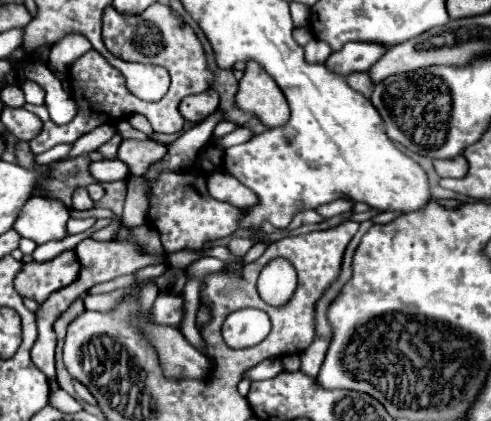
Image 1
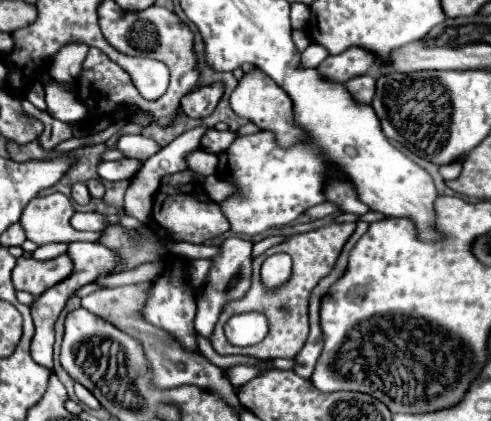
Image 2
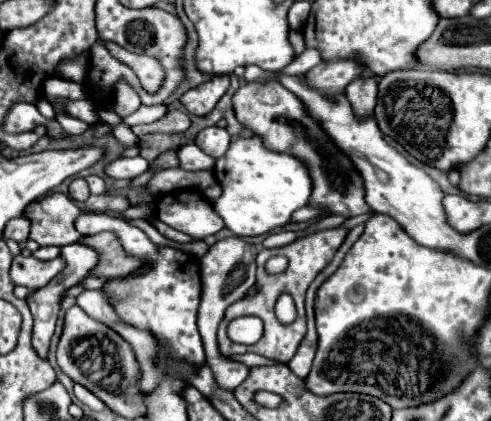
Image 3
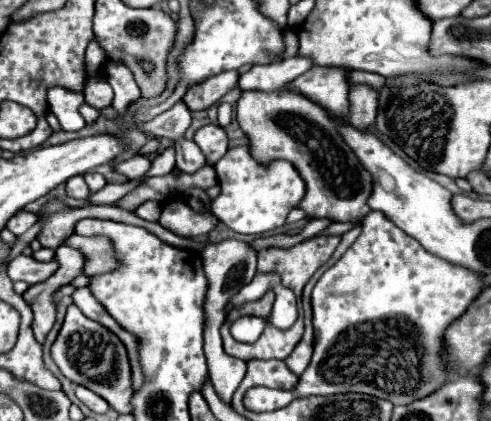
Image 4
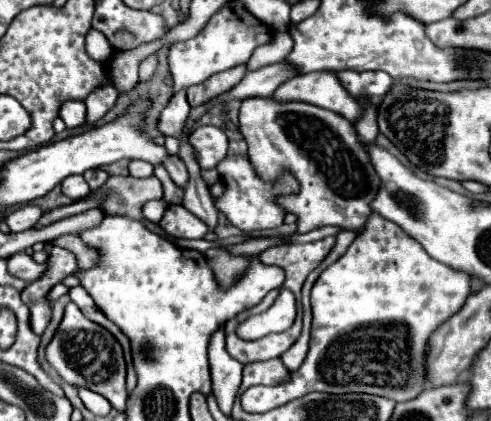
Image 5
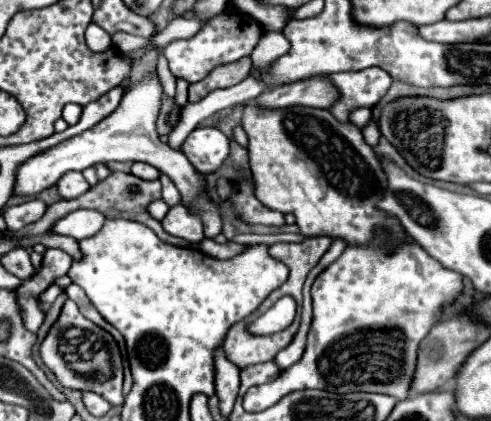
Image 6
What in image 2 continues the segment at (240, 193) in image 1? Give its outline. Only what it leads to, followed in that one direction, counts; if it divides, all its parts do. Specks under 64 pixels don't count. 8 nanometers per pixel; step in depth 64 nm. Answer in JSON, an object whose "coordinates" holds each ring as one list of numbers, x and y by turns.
{"coordinates":[[208,176,206,182,204,182,204,190,206,190,206,194,208,194,214,202,226,200,226,196,230,196,230,194,234,192,232,184,228,184,226,180,220,180,218,176]]}

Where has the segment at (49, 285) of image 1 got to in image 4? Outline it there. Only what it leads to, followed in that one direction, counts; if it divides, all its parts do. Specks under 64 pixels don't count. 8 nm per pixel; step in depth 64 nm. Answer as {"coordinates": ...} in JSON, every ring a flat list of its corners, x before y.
{"coordinates":[[16,256,10,264,8,264,8,276,12,282,26,282,28,286,34,286,34,284,40,284,44,280,48,280,48,276,52,276,58,268,58,262,56,260,50,260,50,262,38,262,34,260,32,256]]}

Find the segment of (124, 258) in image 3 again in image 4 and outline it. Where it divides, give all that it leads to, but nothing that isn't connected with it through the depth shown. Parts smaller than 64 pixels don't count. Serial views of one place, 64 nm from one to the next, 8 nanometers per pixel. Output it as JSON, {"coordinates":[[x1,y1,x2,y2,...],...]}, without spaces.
{"coordinates":[[72,236,72,238,68,238,66,244,72,246,72,248,78,248,80,252,84,250,84,254,88,256,84,274,88,274,88,276,98,276,98,274,112,272,112,270,120,268,120,262,116,260,112,242,108,238]]}

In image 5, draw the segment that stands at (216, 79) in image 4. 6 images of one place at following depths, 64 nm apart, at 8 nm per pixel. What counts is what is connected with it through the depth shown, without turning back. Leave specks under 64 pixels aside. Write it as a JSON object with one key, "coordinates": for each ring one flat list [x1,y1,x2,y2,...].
{"coordinates":[[236,66,236,68,230,68,230,70,224,70,224,72,218,72,214,76,210,76,202,84,190,86,186,90,188,104,192,108,200,106,200,104,206,104,208,100,212,100,212,98,228,92,228,88,234,88,242,80,244,74,246,74,246,66]]}

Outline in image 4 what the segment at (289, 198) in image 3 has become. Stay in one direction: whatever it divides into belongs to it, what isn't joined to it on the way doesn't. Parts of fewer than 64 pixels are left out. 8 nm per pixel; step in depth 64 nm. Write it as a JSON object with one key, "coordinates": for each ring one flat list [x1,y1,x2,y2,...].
{"coordinates":[[248,144,230,148,222,160,214,164,214,168,222,192,216,200,212,200,210,210,220,222,238,234,264,234,284,226,288,212,300,204,306,192,300,172,288,160,262,164,252,158]]}

